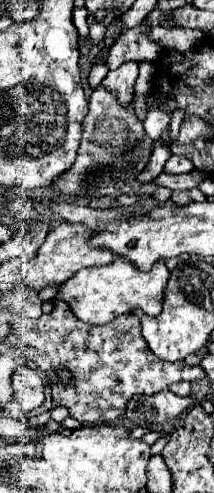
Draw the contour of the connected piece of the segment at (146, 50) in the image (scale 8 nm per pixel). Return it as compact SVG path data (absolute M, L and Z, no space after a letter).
M139 25L135 29L129 29L125 35L121 35L115 45L109 49L109 55L105 59L105 67L109 71L117 69L125 61L155 61L163 53L161 47L157 47L153 41L149 41L145 33L145 25Z

